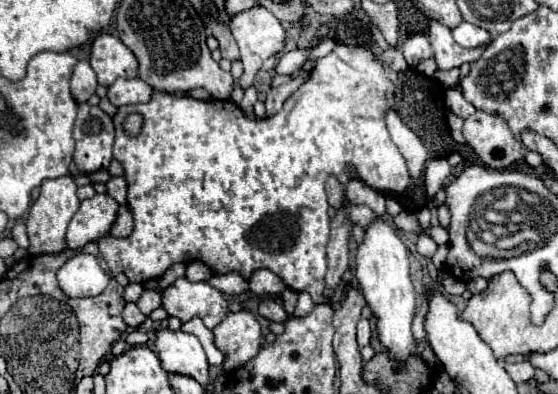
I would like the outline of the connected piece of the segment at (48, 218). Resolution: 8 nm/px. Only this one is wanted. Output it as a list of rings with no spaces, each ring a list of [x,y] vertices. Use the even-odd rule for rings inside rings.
[[[68,173],[64,177],[56,177],[56,179],[44,179],[42,187],[40,187],[40,197],[32,203],[28,219],[26,219],[26,227],[28,227],[28,237],[30,237],[30,247],[28,251],[32,255],[42,255],[42,253],[60,253],[66,249],[66,227],[72,219],[72,215],[78,211],[80,207],[80,199],[76,195],[76,181],[74,177]]]

